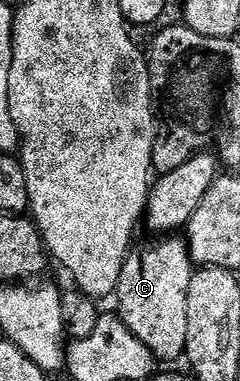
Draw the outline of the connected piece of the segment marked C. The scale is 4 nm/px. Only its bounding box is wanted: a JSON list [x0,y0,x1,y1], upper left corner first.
[114,236,194,363]

